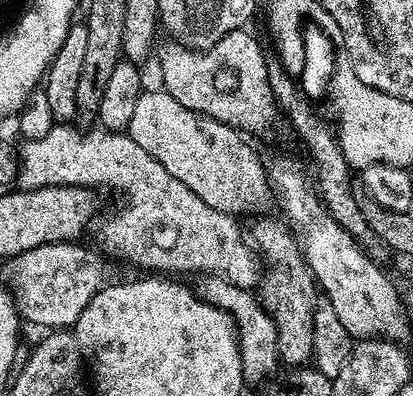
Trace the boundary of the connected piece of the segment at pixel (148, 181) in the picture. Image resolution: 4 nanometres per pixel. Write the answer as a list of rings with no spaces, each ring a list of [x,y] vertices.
[[[57,123],[54,124],[51,131],[47,131],[47,135],[43,135],[43,139],[38,141],[25,141],[22,144],[21,153],[19,152],[19,160],[17,162],[17,180],[16,184],[20,186],[22,190],[27,189],[42,189],[48,185],[83,185],[86,187],[98,187],[102,185],[105,189],[118,189],[119,192],[125,196],[125,202],[106,219],[101,225],[101,241],[105,245],[110,245],[117,253],[122,253],[129,261],[134,261],[137,265],[143,265],[147,271],[165,271],[161,269],[194,269],[197,275],[216,275],[219,277],[225,277],[231,283],[238,285],[240,289],[252,290],[259,281],[259,269],[257,273],[257,261],[259,265],[259,257],[255,252],[254,246],[250,244],[245,237],[241,234],[241,229],[237,226],[238,218],[231,214],[224,214],[223,211],[217,211],[213,207],[209,207],[207,203],[199,199],[198,195],[195,195],[194,191],[191,191],[190,187],[184,186],[179,179],[175,179],[175,176],[168,173],[164,169],[161,163],[157,162],[147,153],[143,151],[143,148],[139,147],[138,143],[135,143],[133,138],[129,137],[129,134],[125,131],[119,133],[111,133],[107,129],[100,127],[89,127],[84,131],[86,133],[80,133],[77,129],[72,129],[74,126],[69,123]]]

